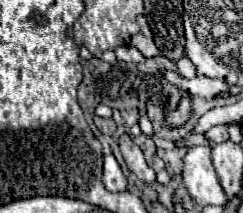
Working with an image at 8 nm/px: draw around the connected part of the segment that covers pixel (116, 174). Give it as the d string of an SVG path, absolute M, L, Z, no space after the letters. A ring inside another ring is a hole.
M108 152L104 156L104 178L102 178L102 182L104 182L106 190L110 190L110 192L122 192L122 190L126 190L126 178L124 178L122 168L116 162L112 152Z

